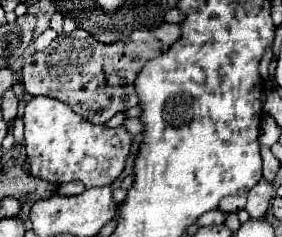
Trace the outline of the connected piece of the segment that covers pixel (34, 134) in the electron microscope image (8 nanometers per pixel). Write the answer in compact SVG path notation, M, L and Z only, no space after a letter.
M33 96L27 102L23 124L25 154L31 162L31 174L53 184L81 180L85 188L109 186L123 172L125 158L131 150L131 136L123 126L109 130L91 124L63 102L47 96Z

